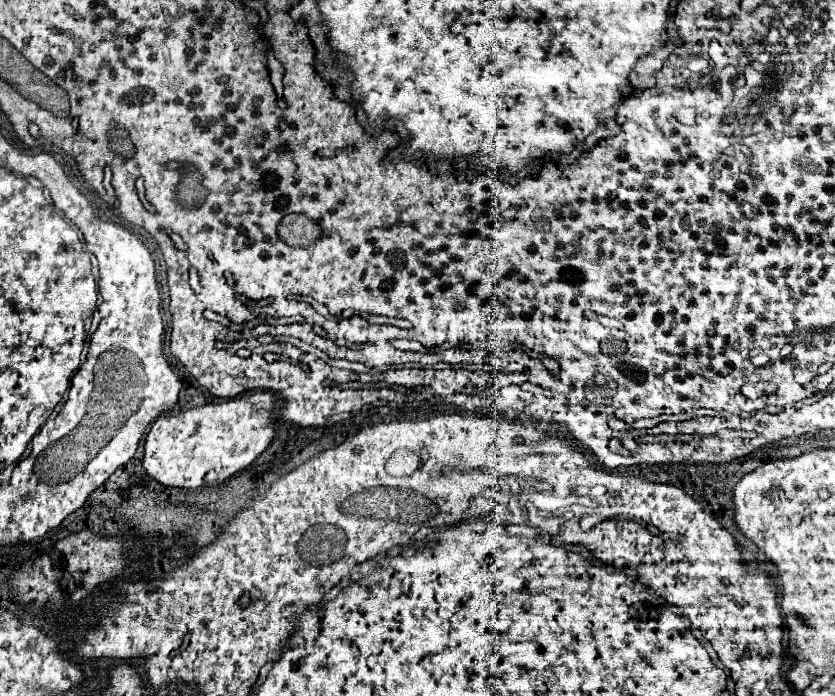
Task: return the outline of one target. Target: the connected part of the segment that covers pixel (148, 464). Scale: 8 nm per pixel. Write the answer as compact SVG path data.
M246 392L236 398L162 416L146 436L142 466L164 486L200 488L222 484L252 464L270 446L274 438L274 404L276 398L270 392Z

